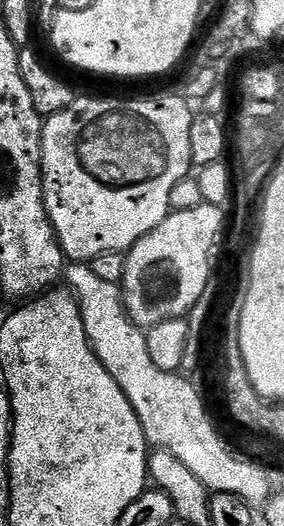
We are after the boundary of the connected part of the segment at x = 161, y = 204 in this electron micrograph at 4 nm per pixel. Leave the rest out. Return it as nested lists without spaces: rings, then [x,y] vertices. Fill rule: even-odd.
[[[183,95],[177,96],[144,96],[141,100],[95,100],[92,96],[73,99],[66,110],[47,117],[40,129],[40,181],[44,191],[44,209],[56,231],[56,241],[60,243],[65,257],[72,262],[90,262],[98,258],[98,254],[107,252],[127,253],[143,236],[150,234],[170,214],[170,190],[182,182],[184,177],[193,171],[190,158],[190,126],[194,109]]]

